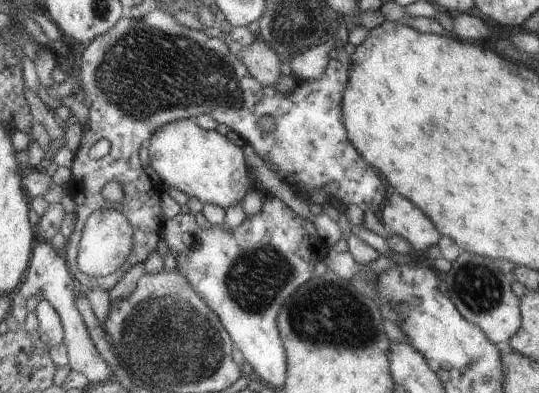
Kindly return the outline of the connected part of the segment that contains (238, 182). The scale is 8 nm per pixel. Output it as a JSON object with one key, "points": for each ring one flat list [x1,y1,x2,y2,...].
{"points":[[181,118,163,124,149,136,145,145,148,163,163,185,179,189,188,197,196,197,202,204,225,209,228,205,241,202,249,188,261,190,243,162,241,148,216,130,204,130,191,119]]}

